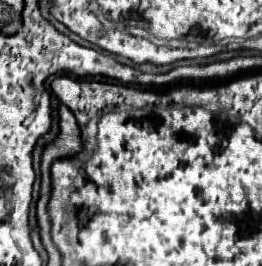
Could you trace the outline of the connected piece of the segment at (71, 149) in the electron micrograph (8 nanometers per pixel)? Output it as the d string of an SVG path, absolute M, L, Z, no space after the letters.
M60 105L58 107L58 117L60 117L58 135L52 143L48 143L42 149L40 195L44 195L46 199L50 195L50 165L52 165L50 161L58 159L58 157L64 157L64 155L76 155L80 151L80 129L76 125L76 119L74 119L72 111L66 105Z

